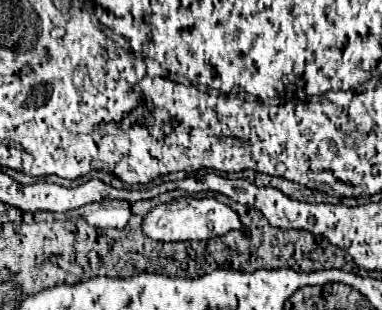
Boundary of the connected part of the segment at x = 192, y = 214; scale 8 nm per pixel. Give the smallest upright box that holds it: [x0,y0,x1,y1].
[144,197,242,241]

